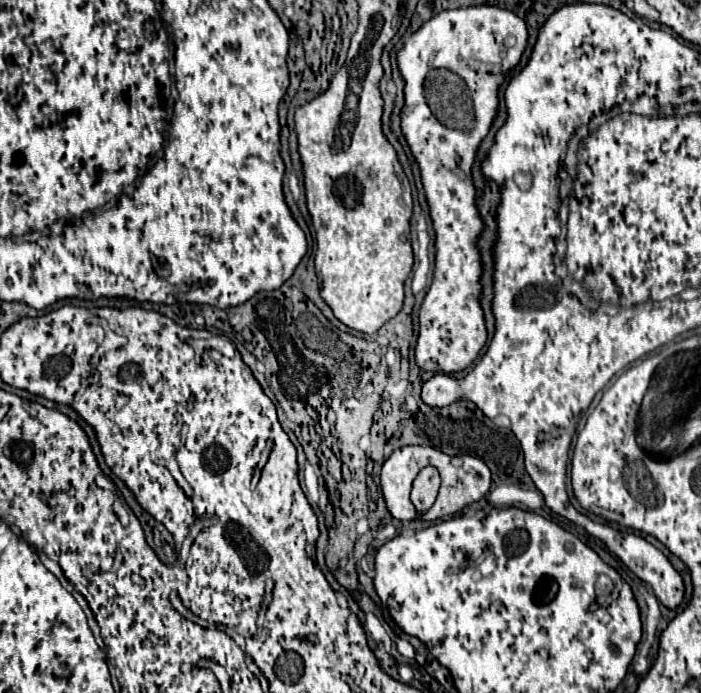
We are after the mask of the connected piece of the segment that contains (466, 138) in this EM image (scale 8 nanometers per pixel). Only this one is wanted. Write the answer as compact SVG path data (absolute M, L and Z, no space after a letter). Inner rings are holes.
M472 5L460 9L446 9L438 15L430 17L426 23L414 31L404 47L396 55L398 69L402 73L404 85L404 105L408 113L402 113L402 131L410 133L406 137L408 145L412 147L412 155L420 167L422 185L426 191L426 201L430 207L432 227L436 233L436 263L434 263L434 279L432 285L422 301L418 313L418 339L414 347L416 363L420 369L426 371L440 371L440 373L456 373L466 369L480 353L486 343L486 327L484 315L480 307L480 257L476 249L476 239L482 231L482 219L474 205L474 187L470 167L476 155L476 149L484 135L488 133L492 119L496 115L498 105L498 85L504 81L506 73L518 65L520 55L526 47L528 31L526 23L508 9L496 5ZM448 23L458 27L456 33L448 31Z

